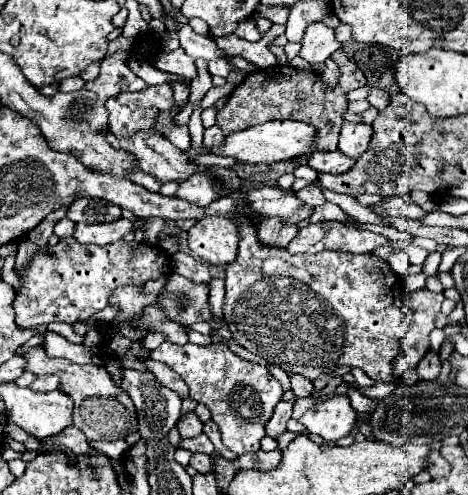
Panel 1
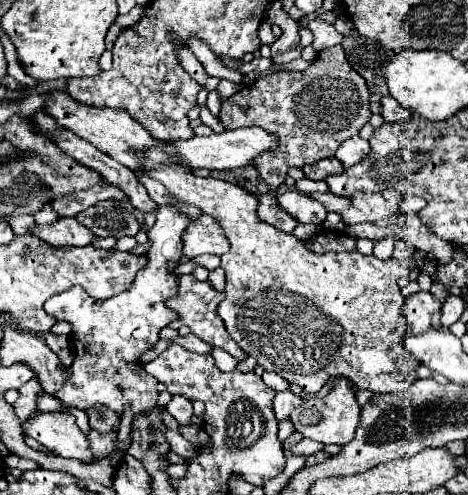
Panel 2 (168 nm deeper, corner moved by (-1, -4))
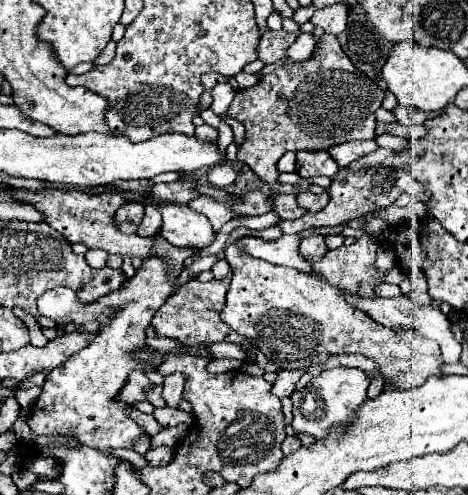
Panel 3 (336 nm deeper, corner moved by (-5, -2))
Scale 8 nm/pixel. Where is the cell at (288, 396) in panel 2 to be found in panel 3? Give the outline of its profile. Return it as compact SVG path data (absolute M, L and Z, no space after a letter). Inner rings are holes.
M278 370L278 376L276 376L274 384L272 384L272 394L278 396L278 398L290 396L294 392L296 382L300 380L300 376L304 372L306 370Z

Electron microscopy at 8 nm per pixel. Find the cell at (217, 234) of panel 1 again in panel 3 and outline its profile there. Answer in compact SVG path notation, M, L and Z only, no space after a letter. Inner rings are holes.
M156 204L162 214L160 236L174 246L204 248L212 244L214 230L204 214L190 210L188 204Z

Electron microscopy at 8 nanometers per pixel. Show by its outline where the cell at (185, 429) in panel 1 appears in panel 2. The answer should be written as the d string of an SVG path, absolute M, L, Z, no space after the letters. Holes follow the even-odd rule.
M174 396L174 398L168 402L166 412L168 412L170 416L174 416L180 426L190 426L190 424L192 424L192 416L194 416L194 412L192 412L192 402L186 400L184 396Z

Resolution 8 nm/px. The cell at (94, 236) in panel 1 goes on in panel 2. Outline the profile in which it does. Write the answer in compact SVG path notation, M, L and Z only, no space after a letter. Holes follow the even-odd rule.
M60 218L54 226L34 226L32 232L54 248L88 246L96 240L94 232L90 232L84 224L78 224L76 218Z

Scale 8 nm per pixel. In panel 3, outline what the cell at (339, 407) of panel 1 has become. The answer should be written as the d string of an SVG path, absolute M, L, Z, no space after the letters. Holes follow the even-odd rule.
M332 368L316 374L314 378L310 378L308 384L298 386L290 396L294 404L292 408L294 430L312 434L314 438L322 438L324 434L328 434L332 426L342 422L352 422L358 406L366 402L368 384L370 384L370 378L358 368Z

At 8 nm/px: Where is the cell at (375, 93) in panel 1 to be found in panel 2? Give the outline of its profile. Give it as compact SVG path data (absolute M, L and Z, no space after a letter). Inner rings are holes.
M384 96L380 100L380 106L382 106L380 114L386 122L402 122L402 120L410 118L410 112L406 108L402 108L402 104L398 104L392 96Z

